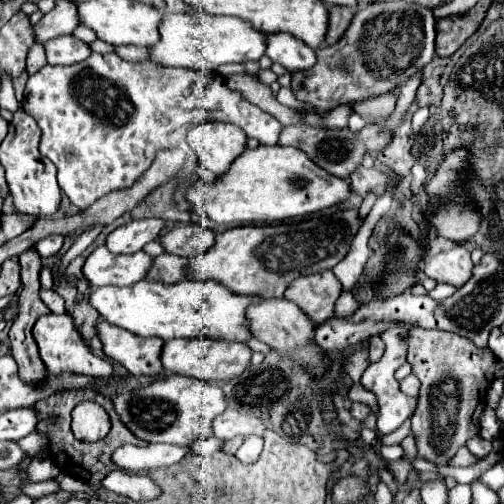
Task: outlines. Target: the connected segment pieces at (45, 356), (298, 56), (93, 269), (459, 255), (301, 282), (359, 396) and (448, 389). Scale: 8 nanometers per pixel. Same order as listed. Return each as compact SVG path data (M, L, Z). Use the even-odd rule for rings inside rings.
M47 314L41 316L33 326L33 336L39 346L39 354L49 374L85 374L85 376L109 376L113 374L113 366L109 360L95 356L89 346L83 342L81 334L73 326L73 318L69 314Z
M269 34L265 54L287 70L307 70L315 64L315 52L293 34Z
M99 246L91 252L83 266L83 274L93 288L99 286L131 286L145 278L145 270L153 264L153 256L139 250L129 256L111 254L105 246Z
M453 246L445 252L431 256L425 262L423 272L425 276L435 278L437 282L449 282L459 288L471 276L471 268L473 268L473 262L471 262L469 250L465 250L463 246Z
M331 270L297 278L285 290L285 298L293 300L317 324L333 316L333 306L339 294L341 282L335 278Z
M353 384L348 391L348 396L352 402L358 401L367 404L371 410L373 410L373 414L375 414L376 417L378 416L379 408L376 396L372 392L365 389L362 385Z
M415 328L409 332L407 362L421 380L417 400L425 410L423 434L415 434L419 456L447 466L455 452L465 446L469 438L479 434L479 416L485 408L485 392L493 382L495 354L489 348L477 348L467 338L453 332Z

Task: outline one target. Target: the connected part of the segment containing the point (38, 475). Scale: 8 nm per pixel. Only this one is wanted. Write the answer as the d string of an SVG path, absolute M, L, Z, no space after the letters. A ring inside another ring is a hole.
M27 457L30 461L27 472L29 482L41 482L50 478L55 478L61 470L51 458L40 460L33 457Z

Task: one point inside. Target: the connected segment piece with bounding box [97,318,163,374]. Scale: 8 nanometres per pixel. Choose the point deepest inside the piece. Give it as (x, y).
(139, 355)

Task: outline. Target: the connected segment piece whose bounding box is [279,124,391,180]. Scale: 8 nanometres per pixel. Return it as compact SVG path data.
M287 126L283 128L279 136L281 146L295 146L307 154L309 160L313 160L317 166L327 170L329 174L347 180L349 174L361 164L363 154L369 150L379 152L391 142L391 134L379 134L379 126L365 126L359 134L353 134L349 128L343 130L327 130L327 128L313 128L313 126Z

